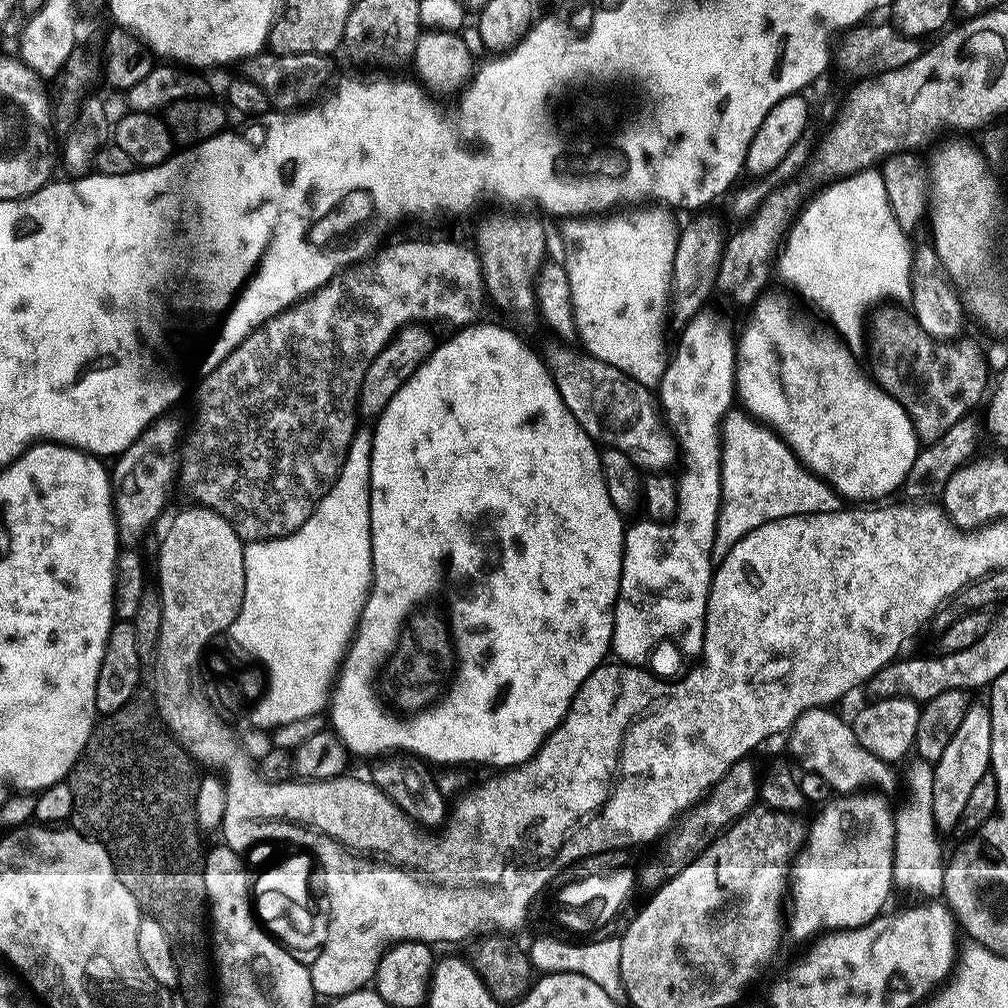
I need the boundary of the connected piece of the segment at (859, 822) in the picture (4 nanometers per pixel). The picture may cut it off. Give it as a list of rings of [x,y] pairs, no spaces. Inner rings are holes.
[[[844,794],[839,798],[833,799],[831,802],[825,803],[822,808],[824,813],[813,822],[812,828],[810,824],[810,829],[806,834],[806,845],[800,850],[794,861],[794,877],[790,886],[791,895],[793,892],[796,898],[796,909],[792,912],[792,932],[796,936],[808,936],[807,938],[810,938],[821,930],[861,928],[863,924],[868,924],[872,920],[875,920],[877,916],[885,911],[884,903],[887,902],[888,895],[891,894],[892,888],[894,889],[893,857],[896,854],[896,821],[894,819],[894,808],[891,808],[880,796],[860,795],[864,794]]]

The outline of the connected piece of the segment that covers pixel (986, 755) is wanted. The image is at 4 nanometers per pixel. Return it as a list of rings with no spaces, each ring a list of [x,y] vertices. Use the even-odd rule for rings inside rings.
[[[970,706],[962,720],[962,726],[958,726],[958,734],[950,738],[950,746],[934,764],[934,782],[932,793],[932,813],[936,819],[937,829],[956,828],[962,818],[962,810],[966,810],[966,798],[970,798],[970,790],[974,790],[978,778],[990,770],[992,755],[992,714],[987,707],[976,708]]]

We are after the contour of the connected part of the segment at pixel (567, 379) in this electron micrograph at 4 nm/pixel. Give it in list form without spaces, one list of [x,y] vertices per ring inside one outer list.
[[[567,343],[552,344],[546,352],[548,371],[558,386],[558,394],[562,402],[574,414],[589,436],[597,441],[607,442],[611,447],[626,454],[632,463],[641,470],[668,470],[676,460],[678,440],[671,427],[666,423],[653,389],[630,378],[622,370],[618,370],[588,355],[579,347],[567,348]]]

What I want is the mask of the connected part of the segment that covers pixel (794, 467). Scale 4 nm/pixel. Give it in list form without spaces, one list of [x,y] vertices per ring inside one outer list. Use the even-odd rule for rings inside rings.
[[[729,409],[721,421],[720,432],[720,506],[711,548],[713,563],[723,561],[742,537],[768,521],[841,509],[839,493],[804,468],[780,437],[746,412]]]

